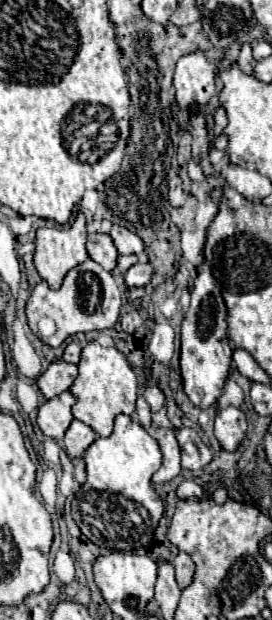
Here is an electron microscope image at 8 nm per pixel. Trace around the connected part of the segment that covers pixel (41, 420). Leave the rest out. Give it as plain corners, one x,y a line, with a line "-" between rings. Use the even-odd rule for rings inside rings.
66,391
54,399
48,399
40,409
38,409
38,427
42,429
42,433
46,437
52,437
54,441
62,441
66,429
70,427
70,423
74,421
72,417
72,405
78,399

